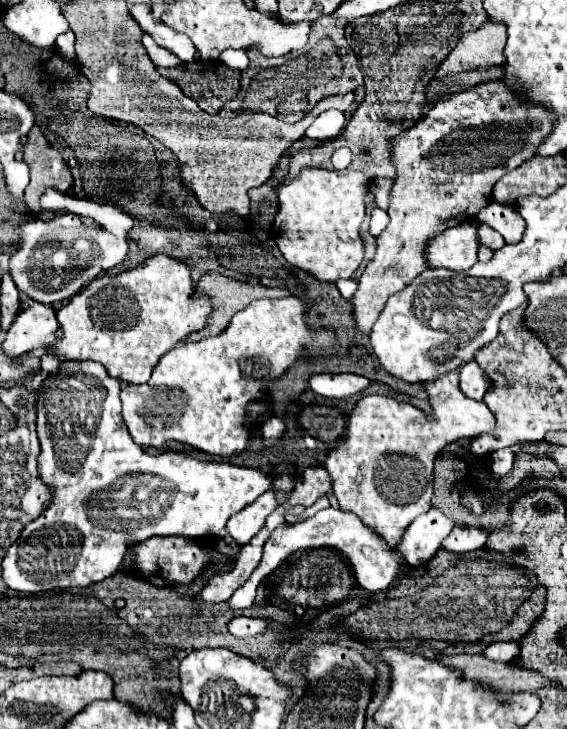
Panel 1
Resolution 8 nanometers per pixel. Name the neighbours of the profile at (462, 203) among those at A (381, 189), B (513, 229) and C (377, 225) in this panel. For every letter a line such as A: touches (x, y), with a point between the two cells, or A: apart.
A: touches (388, 194)
B: touches (482, 209)
C: touches (387, 224)

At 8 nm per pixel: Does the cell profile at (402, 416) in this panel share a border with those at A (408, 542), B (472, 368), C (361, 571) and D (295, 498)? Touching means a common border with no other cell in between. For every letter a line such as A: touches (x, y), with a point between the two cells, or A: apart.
A: touches (409, 524)
B: touches (463, 392)
C: touches (369, 526)
D: touches (329, 476)

